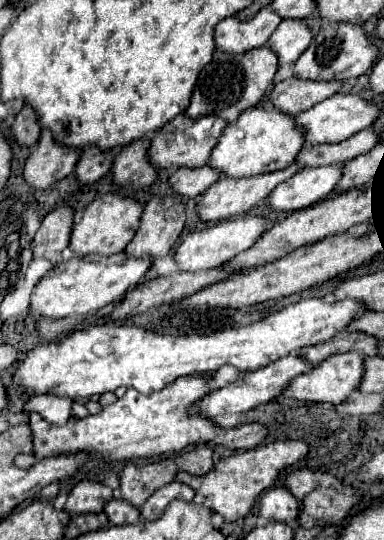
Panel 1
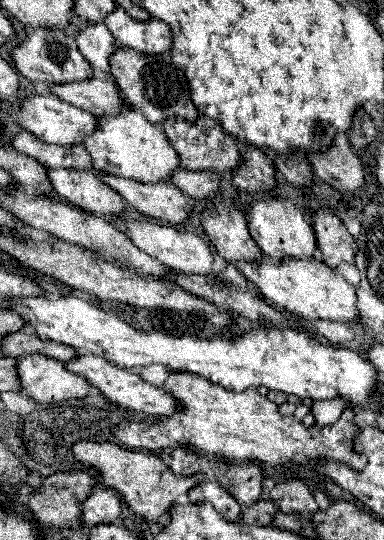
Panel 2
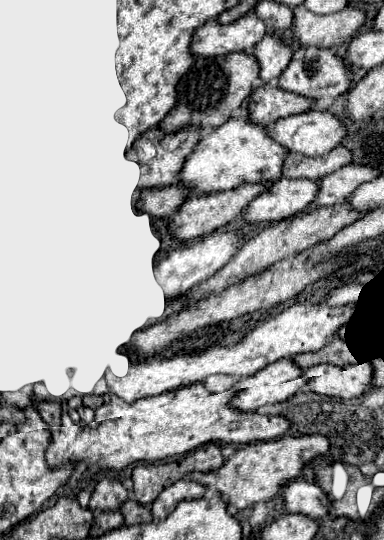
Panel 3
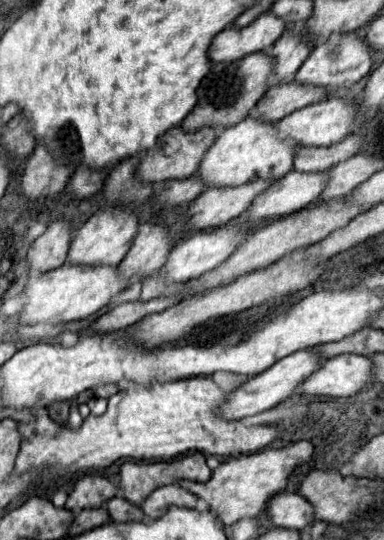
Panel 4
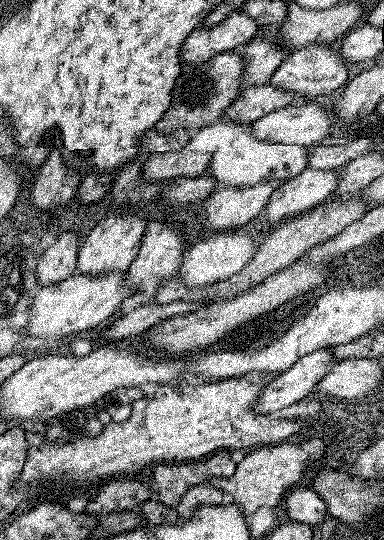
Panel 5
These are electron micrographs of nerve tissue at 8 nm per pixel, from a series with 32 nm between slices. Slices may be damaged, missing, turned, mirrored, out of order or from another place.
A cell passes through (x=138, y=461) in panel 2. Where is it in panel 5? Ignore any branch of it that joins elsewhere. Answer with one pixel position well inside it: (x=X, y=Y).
(x=265, y=475)

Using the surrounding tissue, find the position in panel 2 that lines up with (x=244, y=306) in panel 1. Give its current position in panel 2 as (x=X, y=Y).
(x=139, y=306)

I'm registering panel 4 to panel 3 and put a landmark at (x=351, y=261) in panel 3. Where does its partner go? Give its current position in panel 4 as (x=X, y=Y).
(x=370, y=251)

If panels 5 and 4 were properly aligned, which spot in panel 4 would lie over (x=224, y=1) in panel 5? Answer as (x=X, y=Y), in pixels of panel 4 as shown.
(x=252, y=3)

